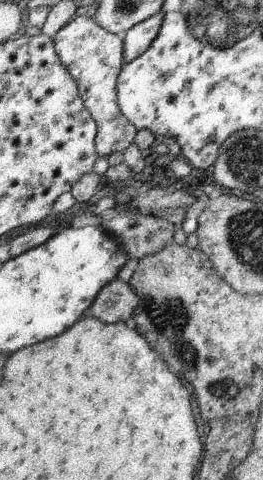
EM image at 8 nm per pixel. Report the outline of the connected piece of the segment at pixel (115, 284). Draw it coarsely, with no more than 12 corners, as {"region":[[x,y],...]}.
{"region":[[115,279],[98,293],[89,317],[125,322],[139,304],[134,289]]}

